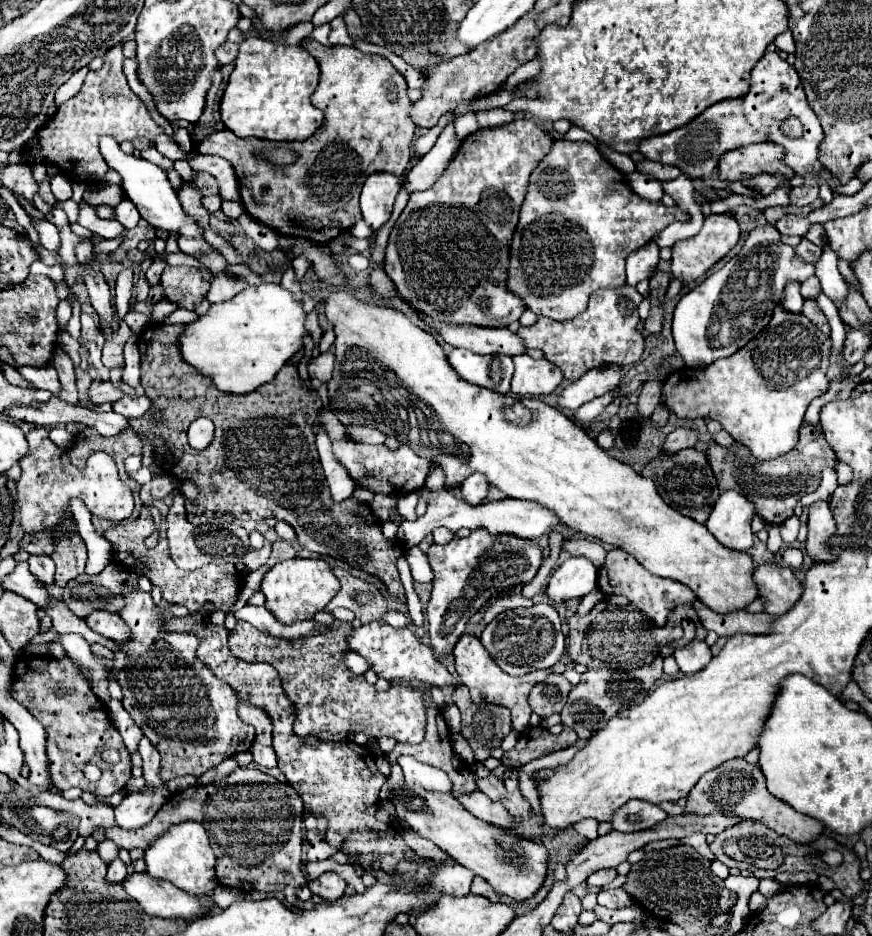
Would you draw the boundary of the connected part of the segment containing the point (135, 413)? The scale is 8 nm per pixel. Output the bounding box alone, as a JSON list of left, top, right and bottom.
[112,394,152,418]

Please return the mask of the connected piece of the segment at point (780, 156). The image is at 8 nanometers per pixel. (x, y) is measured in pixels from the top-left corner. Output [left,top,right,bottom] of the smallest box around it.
[718,142,794,182]

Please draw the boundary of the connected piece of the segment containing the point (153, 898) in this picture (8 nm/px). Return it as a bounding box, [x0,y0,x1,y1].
[122,872,204,920]

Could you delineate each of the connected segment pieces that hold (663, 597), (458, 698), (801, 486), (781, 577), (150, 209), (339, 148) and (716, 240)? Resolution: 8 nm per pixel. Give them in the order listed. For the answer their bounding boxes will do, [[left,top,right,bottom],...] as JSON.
[[598,548,696,626],[452,688,512,762],[706,422,838,524],[756,564,802,616],[100,136,248,304],[198,38,416,244],[672,214,740,284]]

